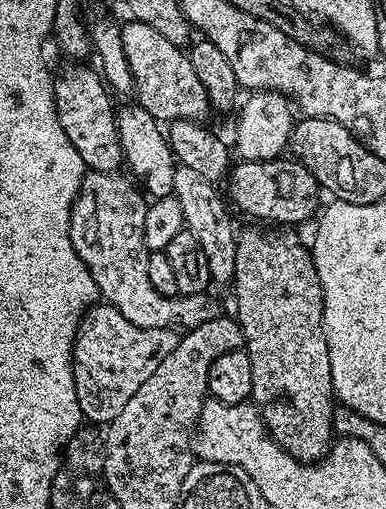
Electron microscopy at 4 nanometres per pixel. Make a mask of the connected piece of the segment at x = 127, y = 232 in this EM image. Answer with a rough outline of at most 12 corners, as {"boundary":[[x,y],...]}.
{"boundary":[[82,175],[72,248],[132,324],[163,322],[148,280],[148,202],[129,177]]}

